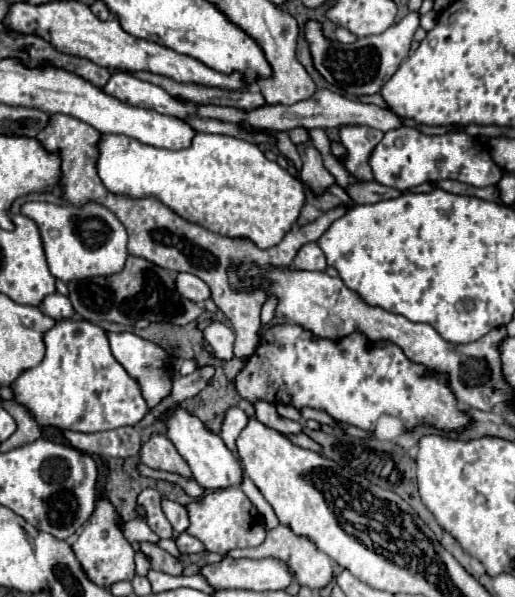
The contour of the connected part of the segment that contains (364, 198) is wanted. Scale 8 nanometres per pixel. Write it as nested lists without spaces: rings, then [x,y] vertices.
[[[358,182],[354,186],[348,186],[346,192],[350,194],[350,198],[358,204],[374,204],[380,200],[388,200],[388,198],[398,198],[402,192],[394,190],[394,188],[386,188],[378,182]]]

